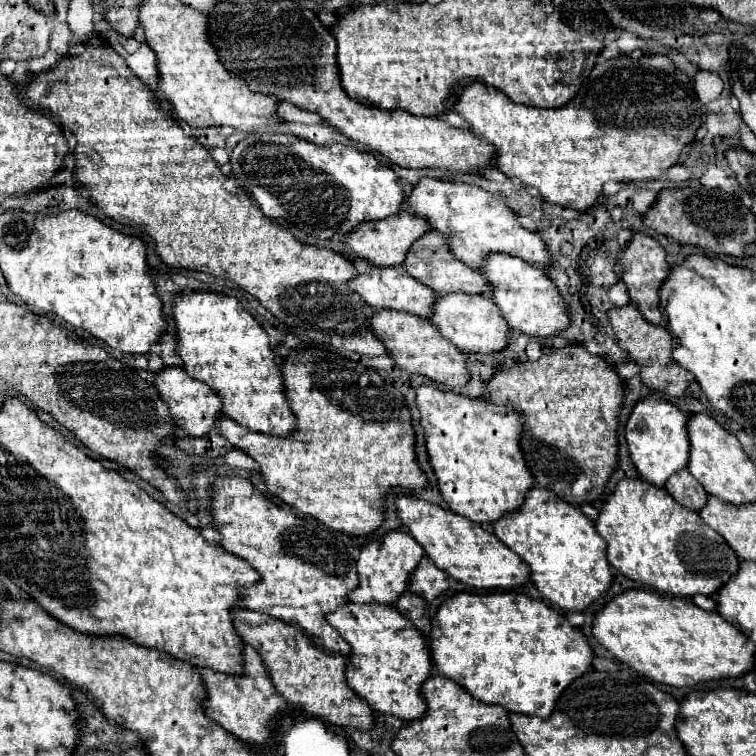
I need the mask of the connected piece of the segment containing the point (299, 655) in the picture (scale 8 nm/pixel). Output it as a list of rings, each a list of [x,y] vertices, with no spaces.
[[[234,608],[232,622],[242,640],[262,656],[276,692],[284,696],[290,706],[302,708],[306,714],[328,720],[336,726],[350,726],[356,730],[372,728],[372,708],[356,692],[352,692],[344,680],[346,656],[342,656],[340,652],[326,652],[312,646],[312,642],[302,630],[298,630],[298,626],[288,626],[286,622],[270,618],[256,610]]]

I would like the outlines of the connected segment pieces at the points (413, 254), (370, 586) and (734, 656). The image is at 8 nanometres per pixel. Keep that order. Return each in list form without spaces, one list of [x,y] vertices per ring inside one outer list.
[[[426,232],[410,246],[406,260],[404,260],[404,268],[412,278],[416,278],[424,286],[432,288],[436,294],[450,294],[450,292],[482,294],[482,292],[490,292],[490,286],[486,286],[486,282],[482,282],[482,274],[478,274],[476,268],[470,268],[470,266],[458,262],[450,254],[450,250],[446,250],[446,242],[442,242],[442,236],[434,234],[434,232]]]
[[[392,530],[384,534],[378,540],[370,540],[360,546],[360,556],[356,562],[358,570],[358,586],[348,594],[350,602],[380,602],[380,604],[392,604],[398,594],[402,594],[408,588],[408,576],[414,570],[414,566],[422,560],[424,550],[418,548],[418,544],[412,540],[410,534],[404,534],[400,530]]]
[[[632,588],[614,596],[594,614],[592,634],[616,660],[654,682],[670,686],[738,678],[754,666],[754,644],[718,612],[706,612],[686,598],[654,590]]]

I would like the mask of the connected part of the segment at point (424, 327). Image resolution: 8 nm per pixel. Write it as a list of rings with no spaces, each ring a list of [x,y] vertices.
[[[376,310],[370,316],[368,324],[372,334],[384,344],[388,356],[392,356],[394,364],[400,370],[428,376],[430,380],[444,384],[448,388],[458,388],[466,384],[470,372],[466,370],[464,356],[452,342],[446,342],[440,338],[440,334],[434,330],[434,326],[430,326],[426,318],[406,314],[406,312],[394,312],[394,310]]]

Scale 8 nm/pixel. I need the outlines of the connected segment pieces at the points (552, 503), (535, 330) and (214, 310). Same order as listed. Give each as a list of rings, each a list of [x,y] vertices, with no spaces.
[[[530,488],[522,506],[496,520],[492,532],[530,566],[532,584],[552,606],[580,612],[610,588],[612,572],[606,560],[604,538],[598,536],[592,520],[576,504],[560,500],[546,488]]]
[[[486,254],[482,266],[478,268],[488,284],[492,286],[492,302],[500,308],[502,318],[508,322],[510,328],[516,332],[544,338],[544,336],[554,336],[562,332],[568,326],[568,314],[566,314],[566,304],[562,302],[556,286],[550,282],[550,278],[540,270],[538,266],[532,266],[520,258],[508,256],[508,254]]]
[[[178,292],[172,298],[172,308],[176,322],[176,352],[182,358],[182,368],[186,370],[186,374],[214,388],[214,392],[222,400],[222,412],[240,426],[264,434],[288,436],[294,430],[294,414],[282,394],[280,370],[274,364],[268,336],[260,328],[260,324],[240,306],[234,296],[224,296],[216,292]]]

